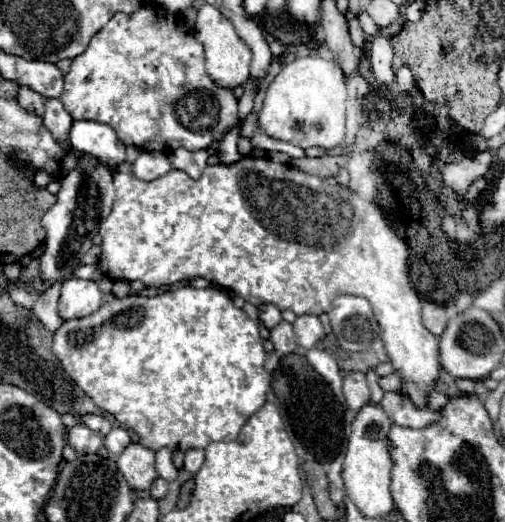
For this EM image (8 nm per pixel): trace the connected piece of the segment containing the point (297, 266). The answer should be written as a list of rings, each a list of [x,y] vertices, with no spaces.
[[[246,156],[246,158],[240,158],[238,162],[234,164],[216,164],[216,166],[206,166],[202,176],[198,180],[190,178],[186,172],[182,170],[170,170],[168,174],[152,180],[152,182],[144,182],[144,180],[138,180],[130,170],[118,170],[114,172],[114,186],[116,186],[116,198],[114,198],[114,206],[112,206],[112,212],[110,216],[102,222],[100,226],[100,236],[102,236],[102,256],[98,260],[98,266],[100,270],[110,276],[112,280],[128,280],[128,282],[134,282],[134,280],[140,280],[144,282],[148,288],[154,286],[170,286],[170,284],[176,284],[176,282],[182,282],[182,280],[190,280],[194,276],[202,276],[206,278],[210,284],[216,284],[218,288],[226,288],[238,296],[242,296],[246,302],[254,304],[254,306],[260,306],[260,304],[274,304],[278,306],[280,310],[286,310],[290,308],[294,314],[302,316],[302,314],[322,314],[322,312],[328,312],[330,310],[330,302],[340,296],[340,294],[354,294],[354,296],[364,296],[370,304],[372,304],[372,310],[374,310],[374,318],[378,320],[380,328],[382,328],[382,342],[386,346],[386,352],[388,352],[388,358],[394,366],[394,372],[400,374],[402,378],[402,392],[412,400],[412,404],[418,408],[418,410],[424,410],[426,408],[426,400],[428,400],[428,394],[430,390],[434,390],[436,382],[438,382],[438,376],[440,376],[440,360],[438,360],[438,338],[428,332],[422,324],[422,318],[420,318],[420,298],[410,282],[410,276],[408,276],[408,246],[390,230],[390,226],[386,224],[386,218],[382,216],[382,210],[372,204],[372,202],[366,202],[362,200],[360,196],[356,194],[350,194],[348,196],[348,188],[336,184],[334,178],[320,178],[320,176],[310,176],[302,170],[298,170],[296,166],[292,164],[276,164],[268,158],[254,158],[254,156]]]

